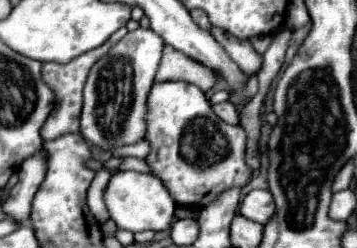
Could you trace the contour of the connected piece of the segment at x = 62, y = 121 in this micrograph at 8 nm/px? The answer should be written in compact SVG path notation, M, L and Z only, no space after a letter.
M126 27L118 29L114 35L110 35L110 39L108 39L106 43L102 43L102 47L96 47L94 51L88 51L86 55L80 55L78 59L72 59L72 61L66 63L66 65L62 65L62 63L44 63L44 67L42 67L42 79L46 79L46 83L54 89L56 99L58 99L54 111L50 113L50 117L46 119L46 123L44 123L42 131L40 131L44 141L58 139L58 137L62 137L62 135L66 135L66 133L78 133L78 119L80 119L80 109L82 109L82 89L84 89L84 83L86 83L88 71L90 71L90 67L92 67L102 55L106 55L106 53L110 51L110 47L116 45L126 33L128 33Z

